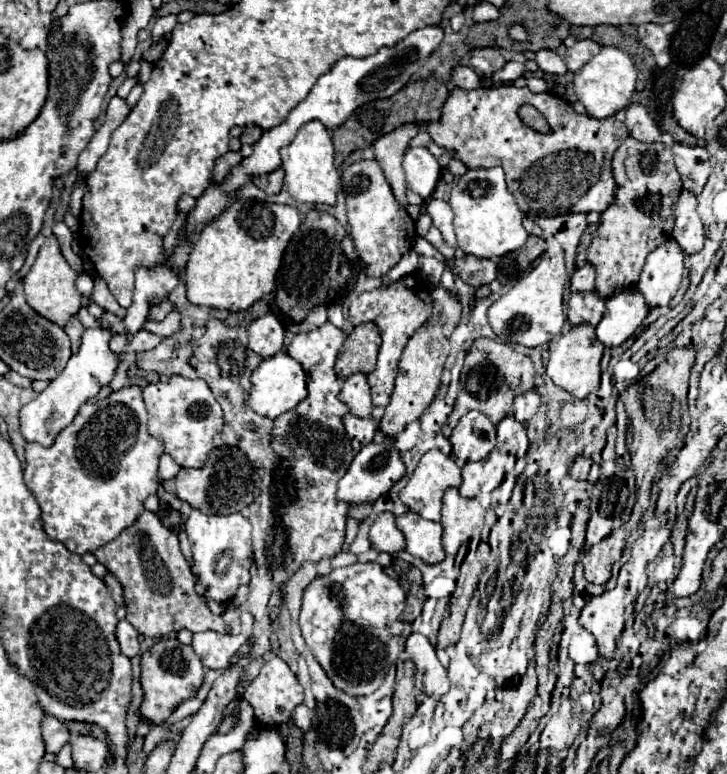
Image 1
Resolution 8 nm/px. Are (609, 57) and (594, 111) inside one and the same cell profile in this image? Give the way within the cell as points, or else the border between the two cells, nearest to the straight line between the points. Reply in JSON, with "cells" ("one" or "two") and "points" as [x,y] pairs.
{"cells":"one","points":[[600,84]]}

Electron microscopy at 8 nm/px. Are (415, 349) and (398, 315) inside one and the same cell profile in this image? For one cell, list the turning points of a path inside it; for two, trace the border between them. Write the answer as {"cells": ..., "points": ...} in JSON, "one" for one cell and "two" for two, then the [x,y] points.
{"cells":"two","points":[[385,407],[390,403],[395,388],[395,381],[399,372],[399,361],[403,351],[413,334],[431,318],[433,312],[432,302]]}

